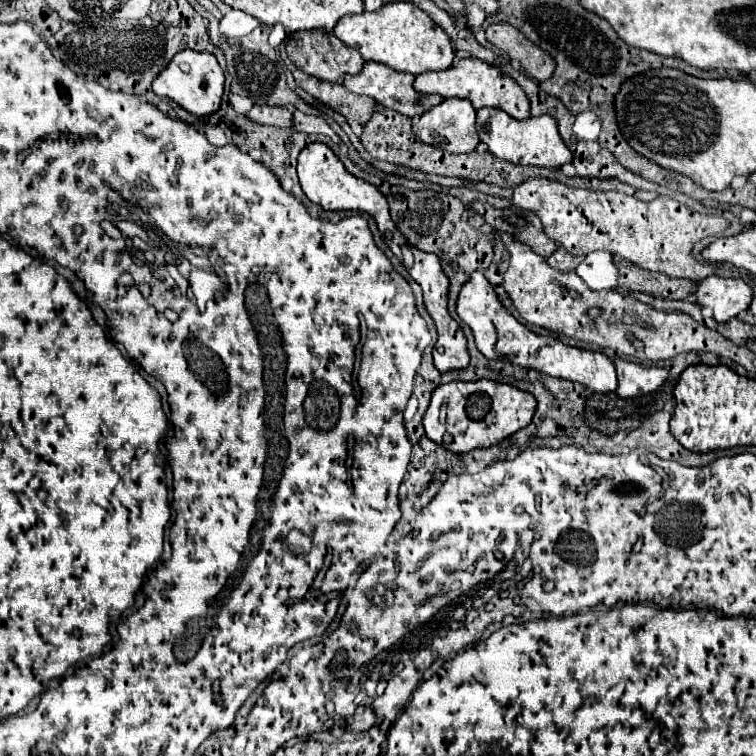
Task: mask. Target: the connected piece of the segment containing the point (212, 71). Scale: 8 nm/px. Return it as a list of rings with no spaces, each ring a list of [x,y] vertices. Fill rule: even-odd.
[[[180,51],[172,57],[168,67],[156,77],[154,93],[160,97],[168,97],[176,101],[182,109],[194,115],[210,115],[220,109],[222,93],[224,93],[224,71],[220,69],[216,57],[212,53],[198,53],[198,51]]]

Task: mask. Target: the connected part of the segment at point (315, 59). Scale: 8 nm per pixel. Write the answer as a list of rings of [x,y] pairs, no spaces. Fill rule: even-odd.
[[[314,29],[314,31],[296,31],[286,37],[286,53],[290,61],[300,67],[304,73],[322,79],[322,81],[342,81],[344,75],[358,75],[362,71],[364,59],[358,51],[352,47],[346,47],[334,33],[328,33],[324,29]]]

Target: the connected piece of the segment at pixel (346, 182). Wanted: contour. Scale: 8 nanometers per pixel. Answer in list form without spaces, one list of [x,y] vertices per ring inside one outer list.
[[[310,143],[298,157],[298,177],[300,177],[300,185],[302,191],[306,193],[306,197],[320,205],[326,211],[344,211],[344,209],[360,209],[370,213],[380,231],[398,231],[396,225],[392,223],[390,215],[388,215],[388,203],[384,199],[384,195],[370,183],[354,177],[352,173],[346,171],[346,167],[342,165],[342,161],[334,155],[334,151],[324,145],[324,143]]]

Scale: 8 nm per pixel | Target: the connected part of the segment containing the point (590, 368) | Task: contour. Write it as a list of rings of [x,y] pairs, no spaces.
[[[476,271],[462,287],[458,297],[458,315],[464,323],[470,325],[476,347],[482,351],[488,359],[506,359],[520,367],[530,367],[536,371],[542,371],[552,377],[570,379],[586,385],[594,393],[610,393],[616,391],[616,369],[614,363],[602,353],[602,351],[586,351],[578,347],[564,345],[562,341],[554,337],[544,337],[532,333],[528,327],[524,327],[520,321],[516,321],[506,307],[500,303],[494,287],[488,283],[488,279]]]

